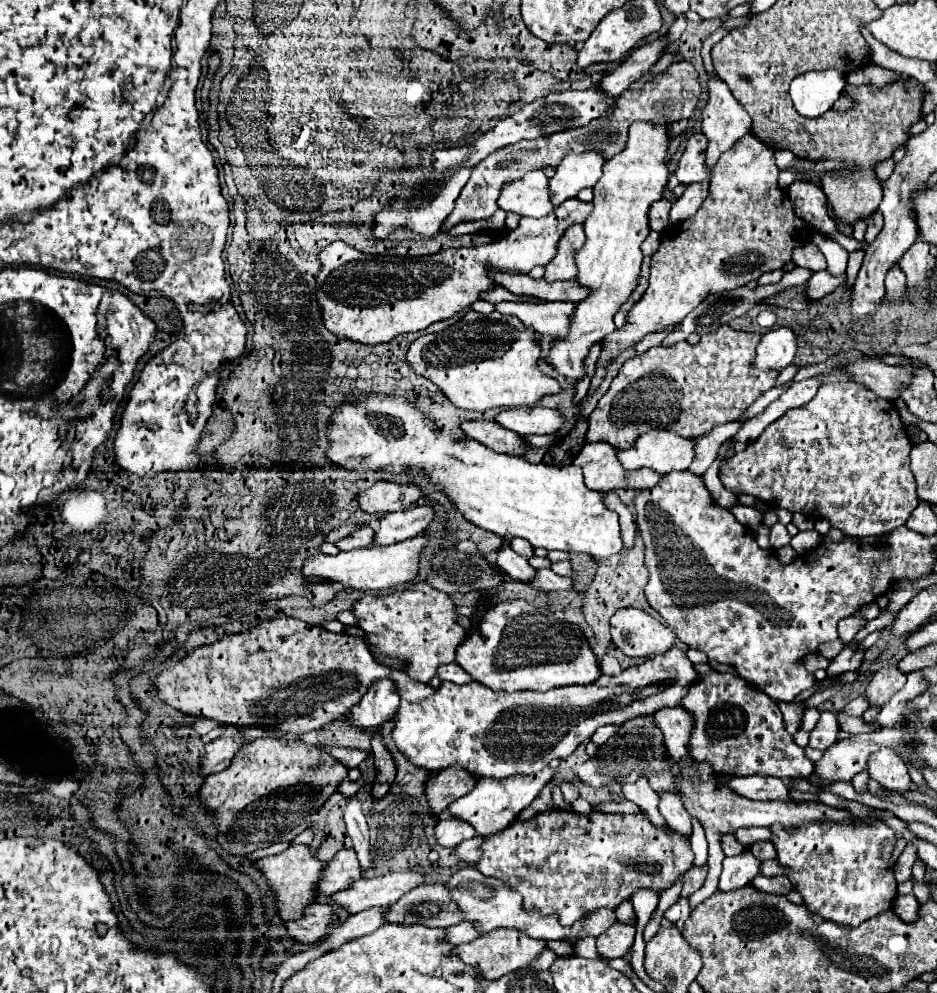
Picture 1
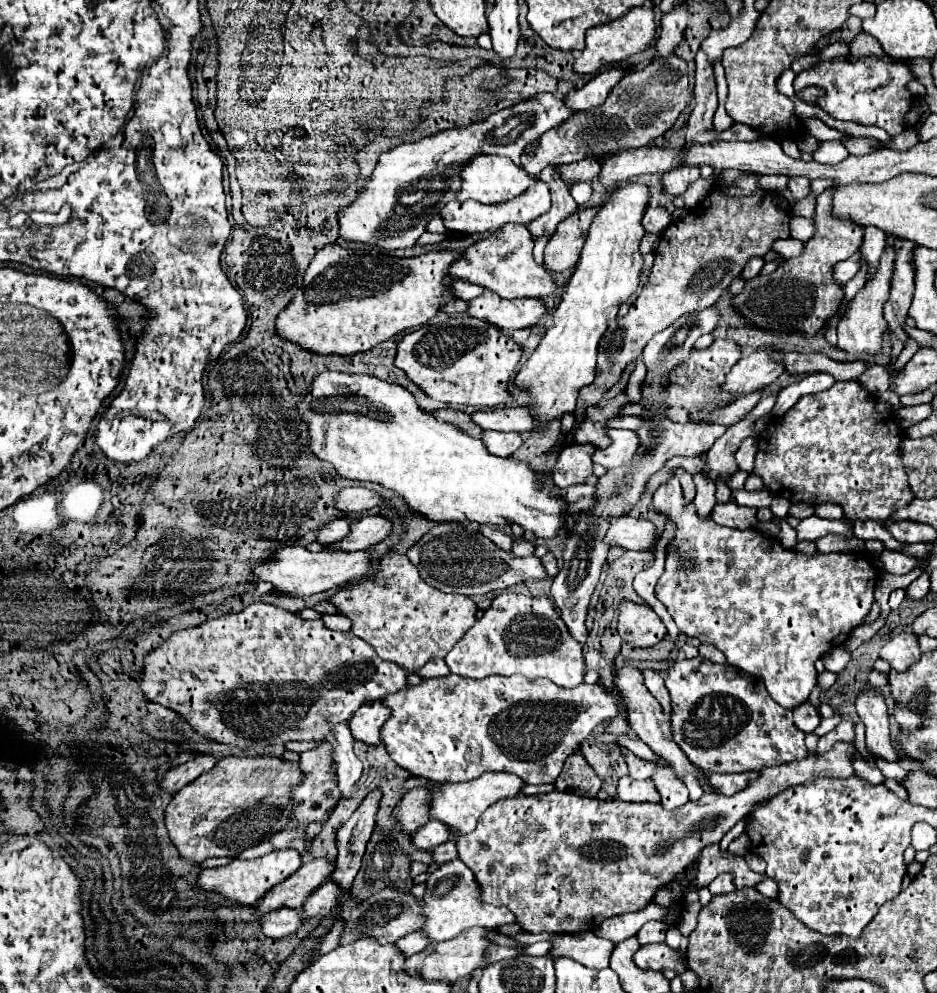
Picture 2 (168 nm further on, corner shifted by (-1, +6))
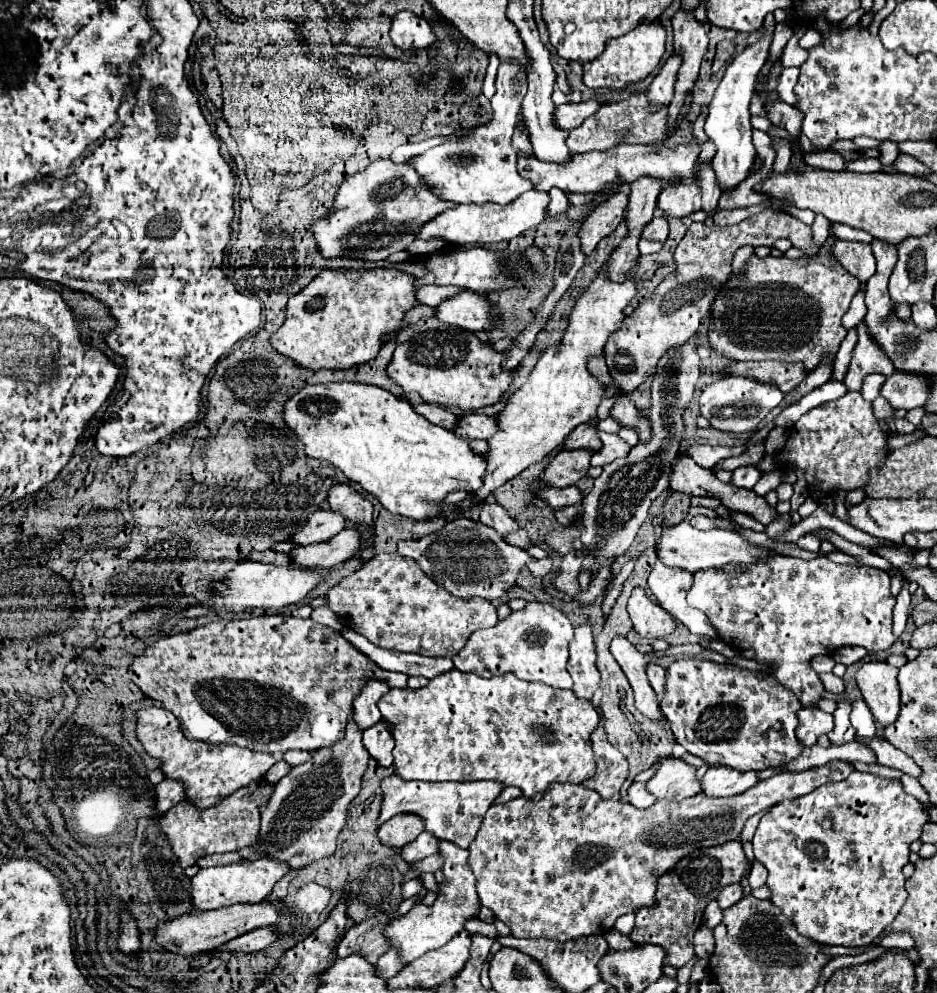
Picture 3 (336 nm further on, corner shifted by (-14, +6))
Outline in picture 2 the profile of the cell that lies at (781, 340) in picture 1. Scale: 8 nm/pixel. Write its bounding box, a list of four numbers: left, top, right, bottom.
[721,349,783,397]

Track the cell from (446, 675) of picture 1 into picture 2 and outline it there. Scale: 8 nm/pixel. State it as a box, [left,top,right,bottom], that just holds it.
[415,657,449,679]

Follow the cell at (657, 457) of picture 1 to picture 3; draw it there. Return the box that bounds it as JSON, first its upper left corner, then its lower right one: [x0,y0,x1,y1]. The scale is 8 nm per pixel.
[592,431,630,467]

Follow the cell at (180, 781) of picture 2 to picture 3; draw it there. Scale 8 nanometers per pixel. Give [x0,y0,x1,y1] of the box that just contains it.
[156,779,186,813]

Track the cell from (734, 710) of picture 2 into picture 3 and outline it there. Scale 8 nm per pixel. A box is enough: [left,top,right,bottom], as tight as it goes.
[662,657,806,771]

